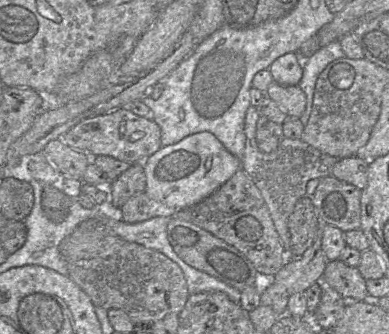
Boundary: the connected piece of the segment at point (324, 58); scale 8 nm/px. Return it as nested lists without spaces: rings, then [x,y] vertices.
[[[335,40],[320,48],[309,58],[302,59],[303,75],[298,86],[306,96],[305,110],[299,118],[303,126],[307,124],[311,114],[315,85],[319,75],[328,64],[343,57],[345,57],[345,54],[341,44],[338,40]]]

